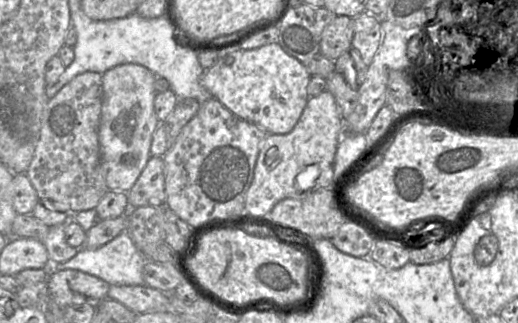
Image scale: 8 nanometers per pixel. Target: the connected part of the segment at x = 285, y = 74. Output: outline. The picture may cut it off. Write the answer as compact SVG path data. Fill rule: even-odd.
M271 43L250 50L237 50L221 57L209 69L205 69L201 84L238 118L255 124L268 134L288 134L298 123L309 100L307 86L311 75L295 57L289 55L279 43Z

